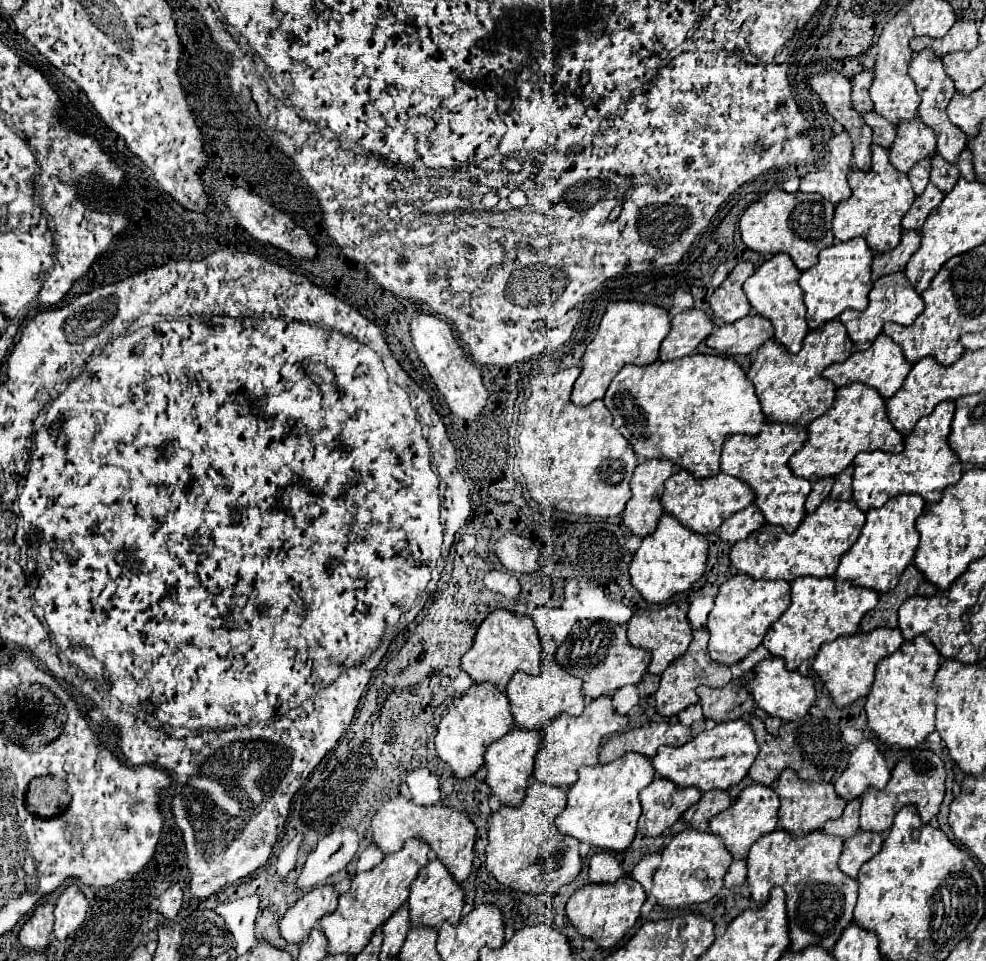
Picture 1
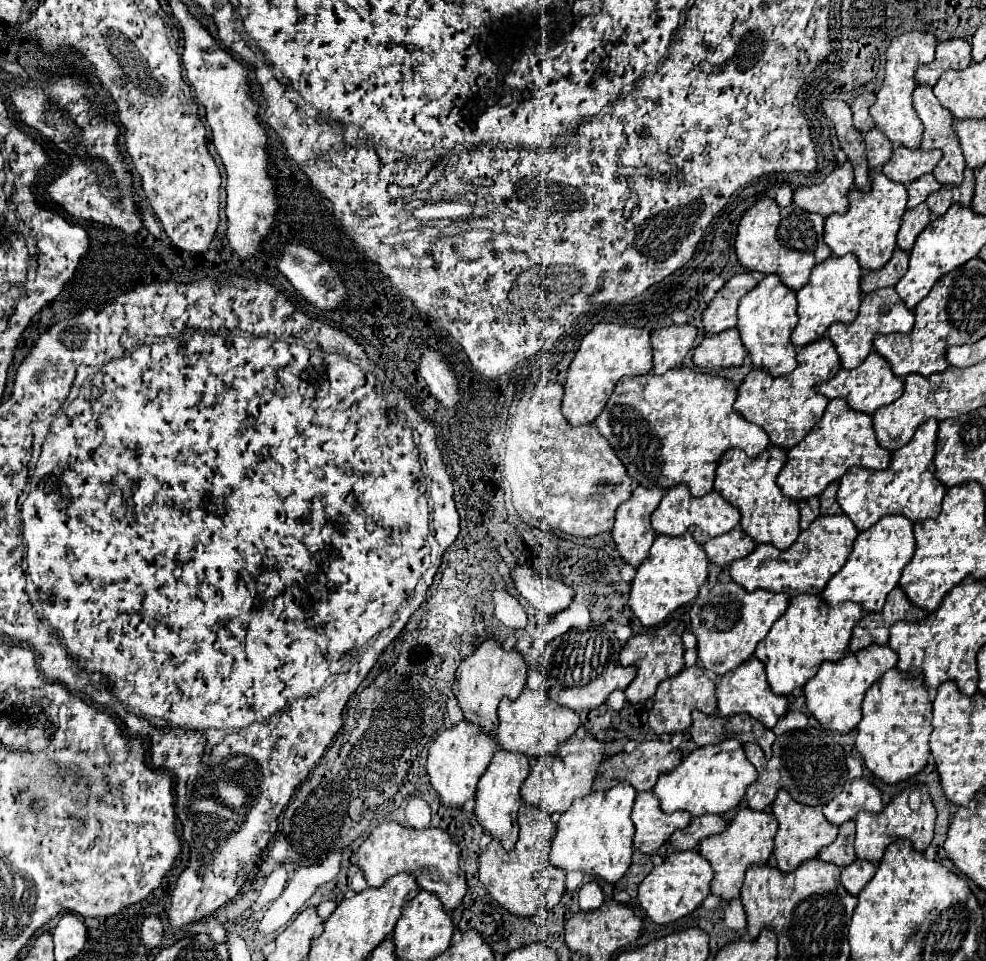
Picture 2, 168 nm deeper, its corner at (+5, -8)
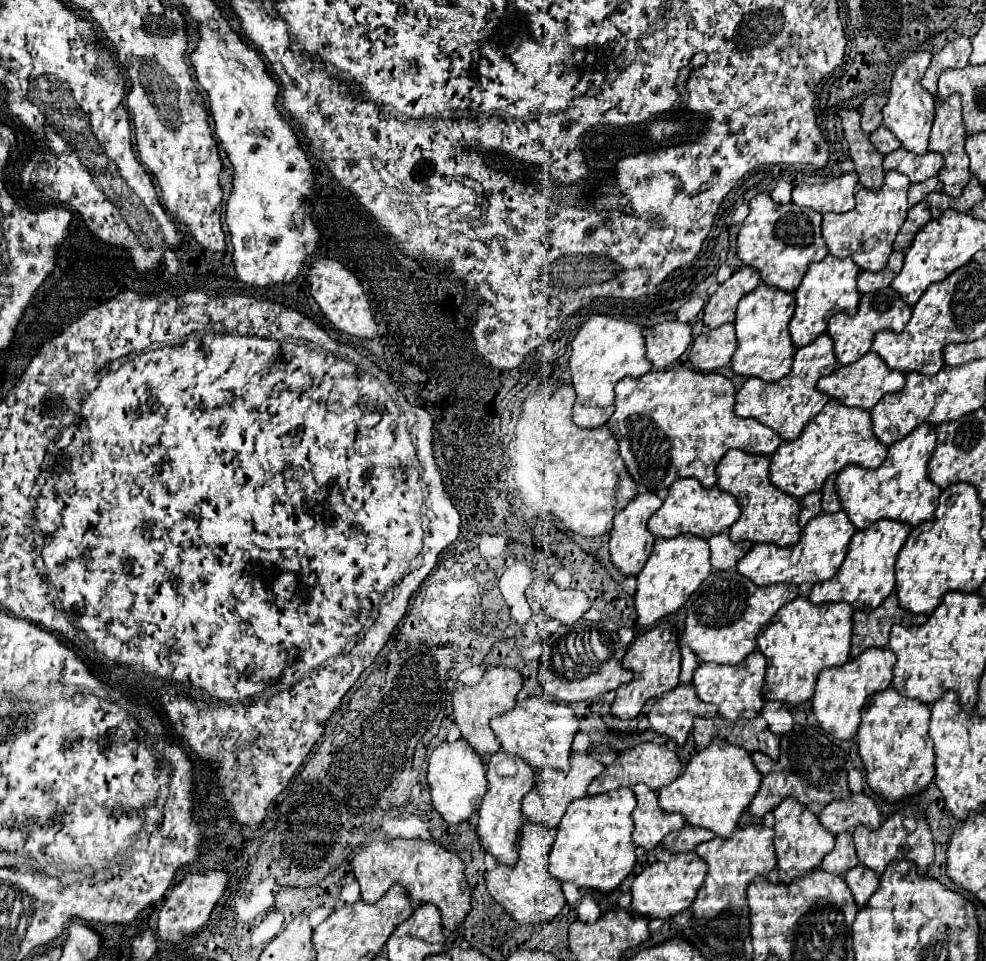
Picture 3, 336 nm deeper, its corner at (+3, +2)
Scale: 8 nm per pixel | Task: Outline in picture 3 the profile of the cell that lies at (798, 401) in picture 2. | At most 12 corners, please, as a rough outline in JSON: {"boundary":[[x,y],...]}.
{"boundary":[[823,333],[797,349],[781,381],[747,379],[735,415],[799,437],[829,401],[837,365]]}

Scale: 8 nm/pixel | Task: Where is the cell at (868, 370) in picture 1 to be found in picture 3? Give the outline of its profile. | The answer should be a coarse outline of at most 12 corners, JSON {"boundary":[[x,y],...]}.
{"boundary":[[871,351],[821,377],[817,389],[847,407],[873,409],[905,375]]}

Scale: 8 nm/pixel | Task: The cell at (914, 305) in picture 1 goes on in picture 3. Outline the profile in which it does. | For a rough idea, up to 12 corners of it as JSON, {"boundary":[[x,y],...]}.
{"boundary":[[893,287],[861,295],[855,317],[829,319],[839,365],[859,361],[873,335],[903,331],[911,307]]}

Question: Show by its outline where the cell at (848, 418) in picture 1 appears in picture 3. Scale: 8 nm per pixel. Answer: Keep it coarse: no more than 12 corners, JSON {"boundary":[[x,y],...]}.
{"boundary":[[831,399],[769,481],[791,497],[821,491],[845,465],[877,469],[887,447],[869,411]]}

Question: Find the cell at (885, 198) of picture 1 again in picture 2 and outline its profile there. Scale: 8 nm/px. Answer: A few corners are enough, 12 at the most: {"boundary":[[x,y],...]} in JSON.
{"boundary":[[869,171],[845,215],[825,219],[833,255],[881,269],[895,251],[905,185]]}

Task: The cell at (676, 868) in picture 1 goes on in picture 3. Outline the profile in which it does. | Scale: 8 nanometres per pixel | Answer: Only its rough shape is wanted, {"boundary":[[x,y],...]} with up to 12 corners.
{"boundary":[[671,855],[631,885],[633,913],[671,919],[691,907],[707,865]]}

